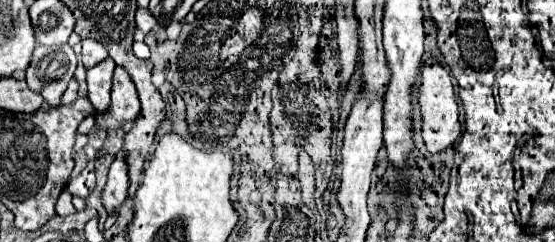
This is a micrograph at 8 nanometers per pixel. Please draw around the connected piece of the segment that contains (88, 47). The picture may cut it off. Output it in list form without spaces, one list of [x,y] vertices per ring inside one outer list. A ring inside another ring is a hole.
[[[84,39],[82,41],[82,61],[84,61],[86,69],[94,67],[98,61],[102,61],[106,57],[108,57],[108,51],[104,49],[104,45],[100,45],[94,39]]]

